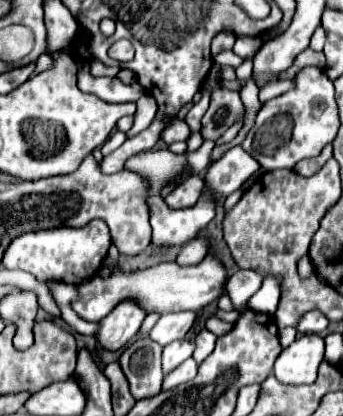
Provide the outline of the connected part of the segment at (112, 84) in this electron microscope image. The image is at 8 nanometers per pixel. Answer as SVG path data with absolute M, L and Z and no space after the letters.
M77 60L77 84L79 90L85 94L95 94L101 100L107 100L109 104L119 104L119 102L137 102L139 96L143 94L143 88L139 82L133 84L123 84L117 76L115 78L95 78L89 74L89 64L85 60Z

